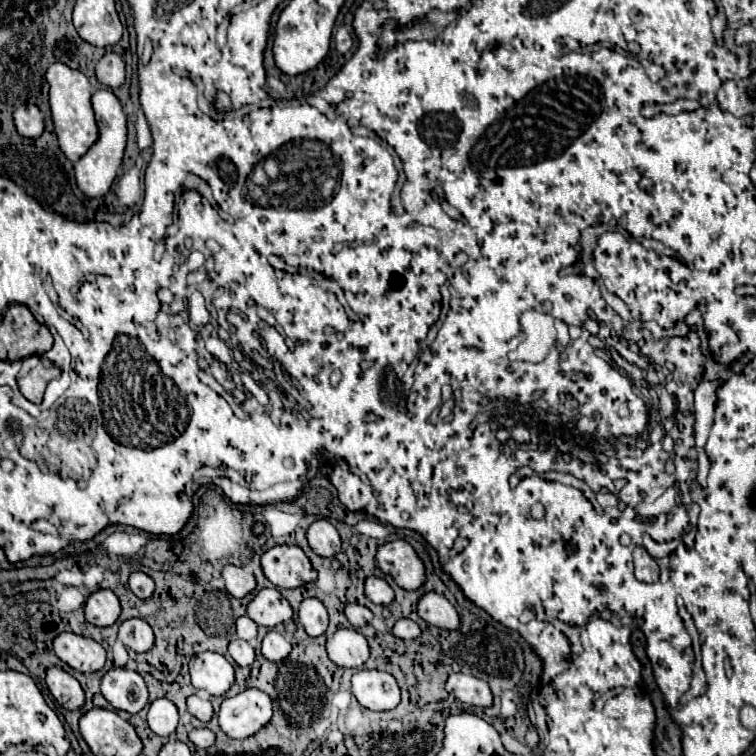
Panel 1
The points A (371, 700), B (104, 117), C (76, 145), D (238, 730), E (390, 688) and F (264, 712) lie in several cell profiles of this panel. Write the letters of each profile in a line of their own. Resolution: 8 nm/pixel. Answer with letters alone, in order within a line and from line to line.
A E
B
C
D F

